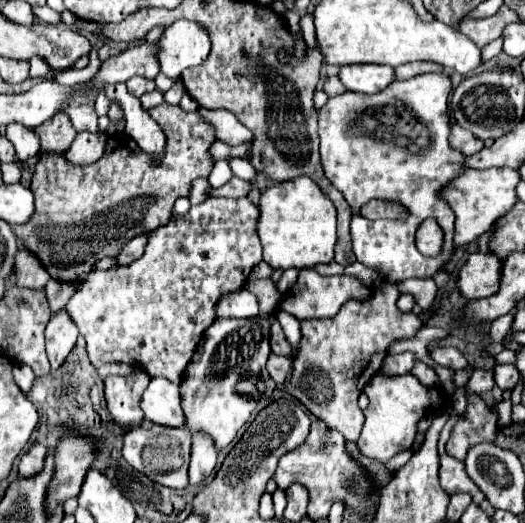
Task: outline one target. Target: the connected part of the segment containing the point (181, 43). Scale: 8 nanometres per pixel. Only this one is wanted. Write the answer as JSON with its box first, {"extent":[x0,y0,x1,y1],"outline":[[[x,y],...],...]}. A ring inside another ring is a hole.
{"extent":[160,20,210,80],"outline":[[[176,20],[166,28],[160,38],[160,66],[162,72],[178,80],[184,68],[198,66],[206,60],[210,52],[210,36],[208,32],[190,20]]]}

